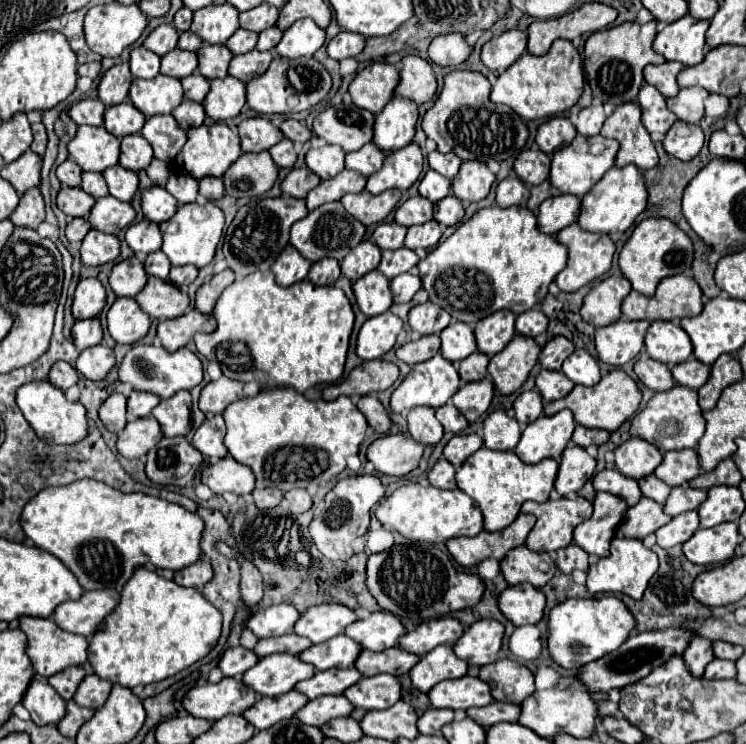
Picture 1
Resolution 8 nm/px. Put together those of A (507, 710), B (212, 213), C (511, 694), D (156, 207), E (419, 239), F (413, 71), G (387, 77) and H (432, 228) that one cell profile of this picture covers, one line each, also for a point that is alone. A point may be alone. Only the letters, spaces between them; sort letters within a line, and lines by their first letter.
A
B
C
D
E H
F
G

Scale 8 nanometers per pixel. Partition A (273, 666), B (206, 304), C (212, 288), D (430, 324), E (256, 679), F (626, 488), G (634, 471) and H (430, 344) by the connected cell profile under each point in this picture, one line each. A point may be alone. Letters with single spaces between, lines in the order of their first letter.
A E
B C
D
F
G
H

